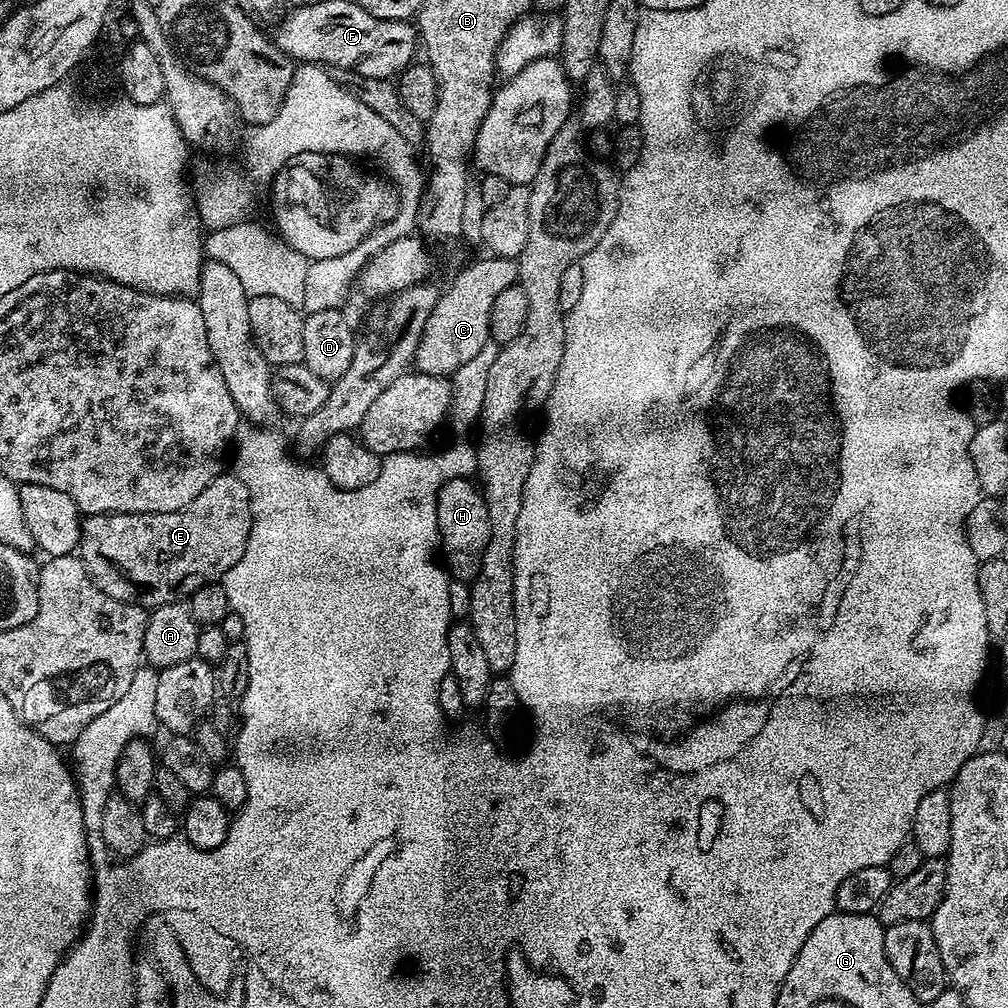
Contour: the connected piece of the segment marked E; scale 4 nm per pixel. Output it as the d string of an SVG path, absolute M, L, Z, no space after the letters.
M221 474L182 510L173 512L107 512L88 516L80 526L78 555L92 581L110 598L141 606L175 604L203 584L217 583L240 563L254 523L252 499L234 474Z

